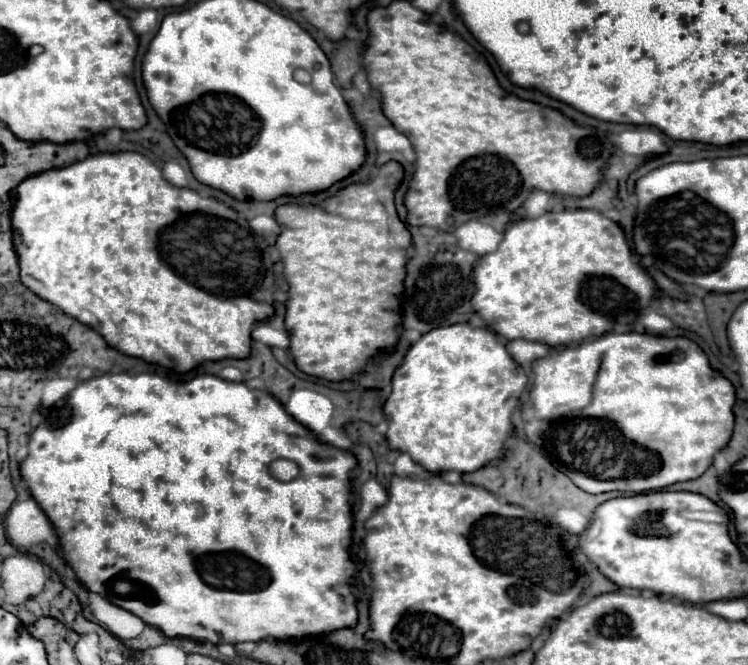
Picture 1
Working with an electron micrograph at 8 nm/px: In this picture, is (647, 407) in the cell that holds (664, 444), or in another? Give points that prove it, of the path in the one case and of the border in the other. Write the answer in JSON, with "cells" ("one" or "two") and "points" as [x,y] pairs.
{"cells":"one","points":[[653,443]]}

